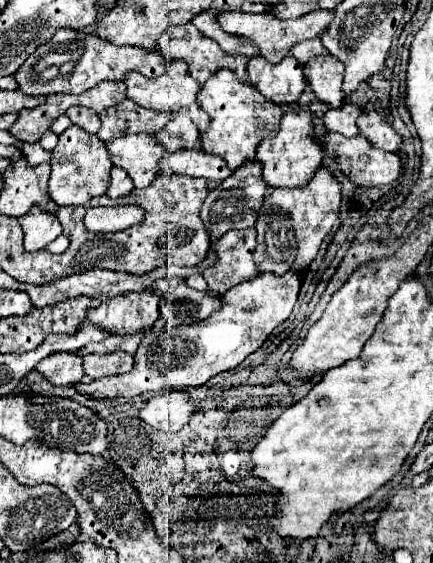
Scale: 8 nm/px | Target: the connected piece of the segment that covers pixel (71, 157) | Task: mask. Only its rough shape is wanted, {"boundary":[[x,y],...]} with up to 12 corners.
{"boundary":[[67,128],[51,156],[49,194],[81,206],[109,188],[97,134]]}

